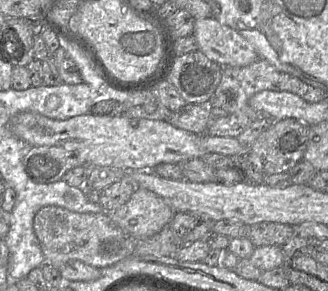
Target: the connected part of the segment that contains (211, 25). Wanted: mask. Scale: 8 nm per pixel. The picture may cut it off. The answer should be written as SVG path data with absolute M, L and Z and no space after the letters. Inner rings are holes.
M214 17L195 19L193 36L198 50L222 67L244 67L259 59L240 33Z

